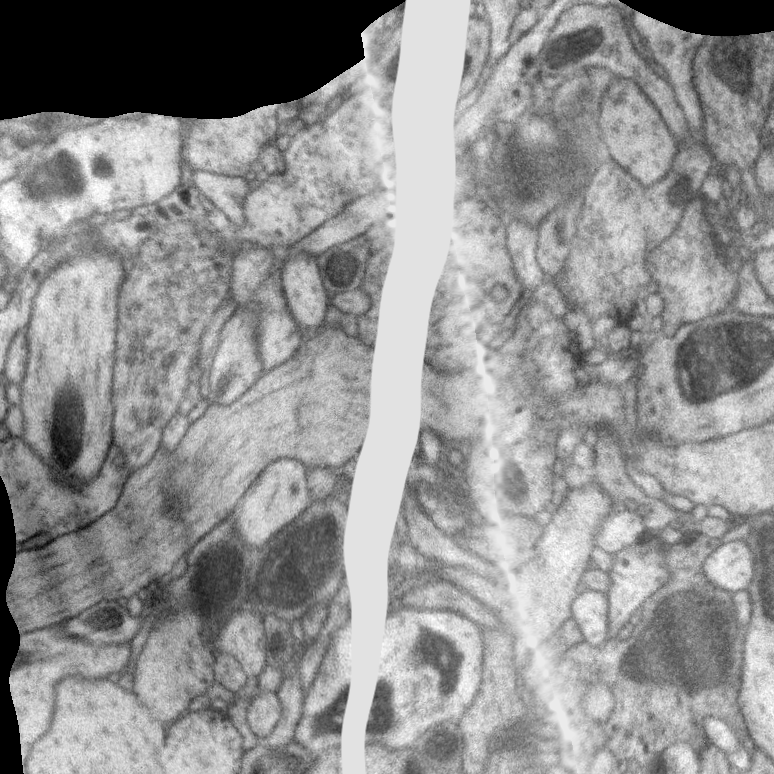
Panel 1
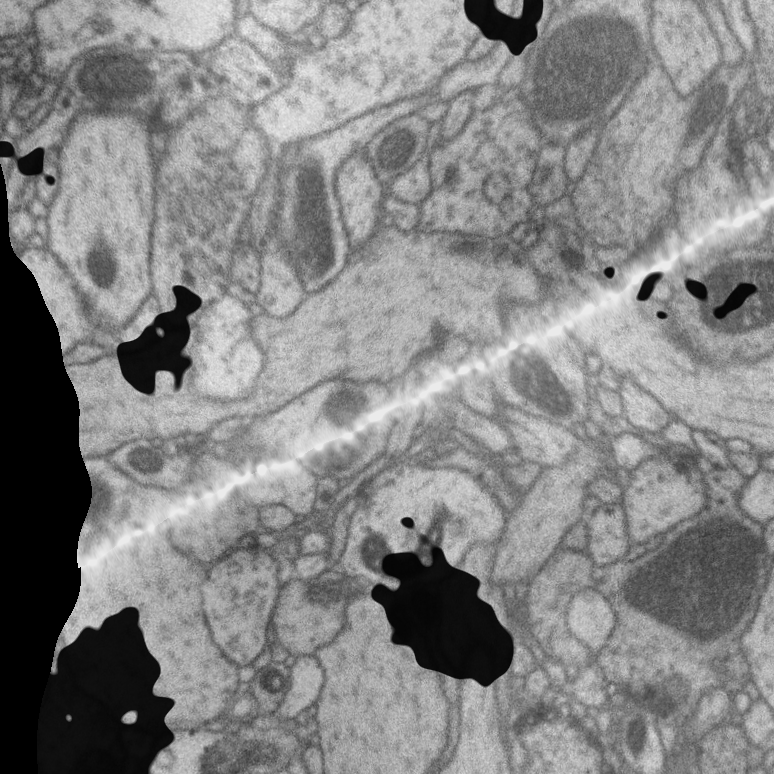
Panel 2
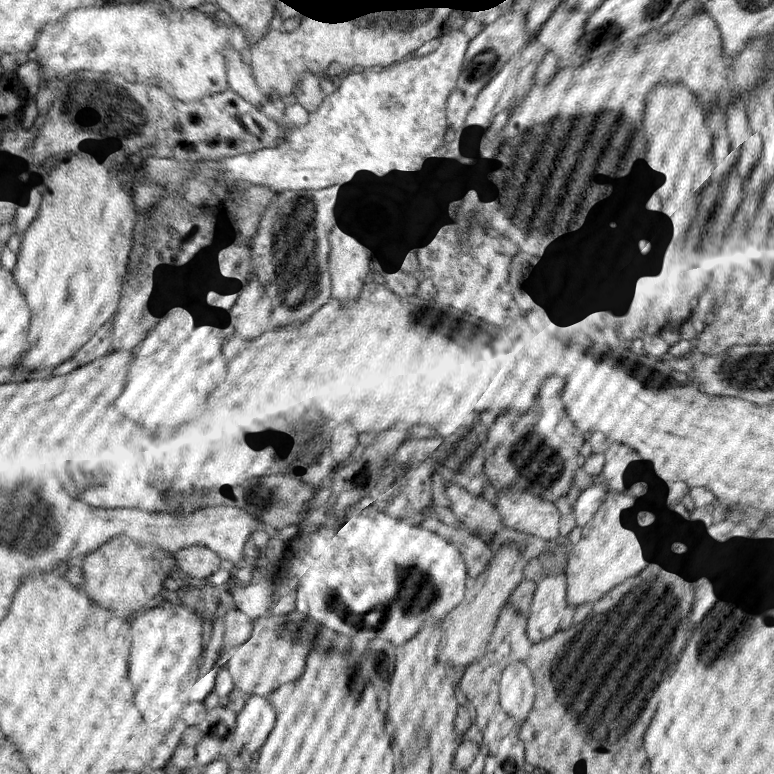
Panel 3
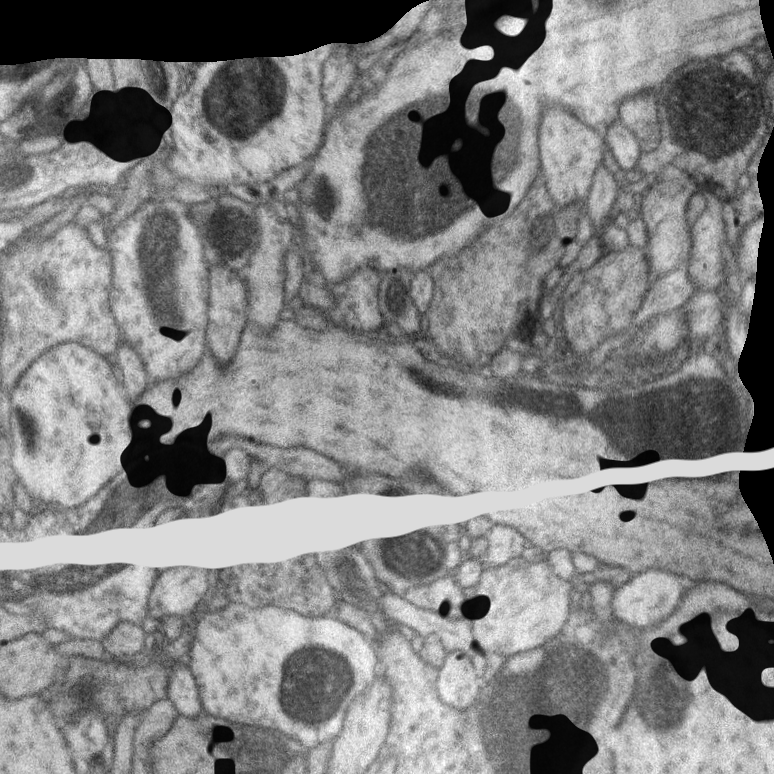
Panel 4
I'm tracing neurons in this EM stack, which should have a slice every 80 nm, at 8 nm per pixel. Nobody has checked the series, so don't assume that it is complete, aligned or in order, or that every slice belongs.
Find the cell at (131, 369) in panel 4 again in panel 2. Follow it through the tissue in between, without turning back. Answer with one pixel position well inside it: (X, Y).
(281, 294)

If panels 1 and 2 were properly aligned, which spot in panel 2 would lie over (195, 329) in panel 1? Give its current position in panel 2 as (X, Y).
(242, 218)

